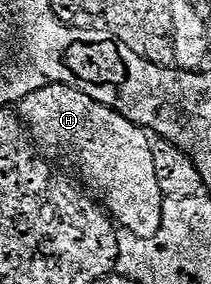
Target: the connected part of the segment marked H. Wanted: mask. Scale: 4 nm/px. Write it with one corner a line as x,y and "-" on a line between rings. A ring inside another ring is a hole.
48,84
27,94
19,105
19,115
22,123
29,120
50,151
74,160
85,174
85,181
99,190
96,198
106,213
122,229
125,227
128,235
151,238
157,233
163,195
155,178
148,131
71,84

